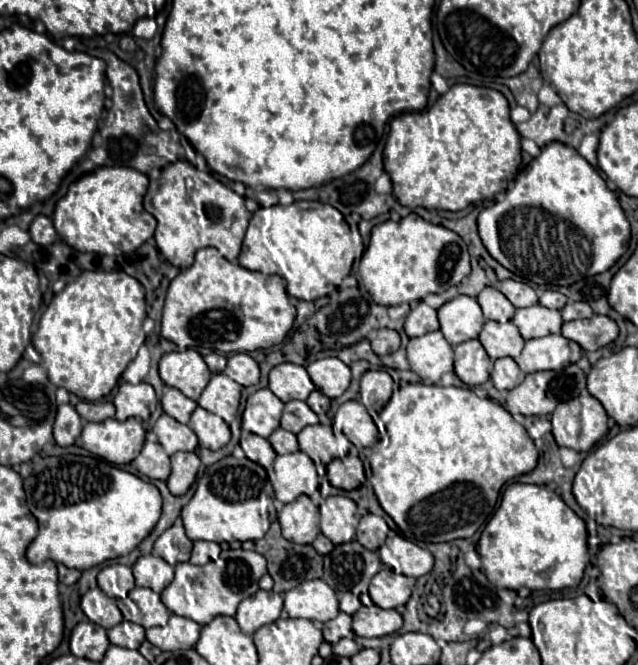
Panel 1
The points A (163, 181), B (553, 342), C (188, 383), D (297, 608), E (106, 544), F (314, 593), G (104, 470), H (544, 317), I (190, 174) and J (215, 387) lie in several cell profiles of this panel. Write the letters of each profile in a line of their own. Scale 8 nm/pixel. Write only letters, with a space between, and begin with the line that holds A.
A I
B
C
D F
E G
H
J

